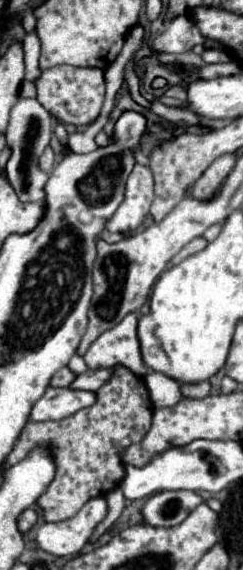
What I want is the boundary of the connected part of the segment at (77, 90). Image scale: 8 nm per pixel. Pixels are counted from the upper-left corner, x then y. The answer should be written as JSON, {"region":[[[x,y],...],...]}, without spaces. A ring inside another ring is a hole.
{"region":[[[54,66],[52,70],[44,70],[40,74],[40,78],[34,82],[36,84],[36,100],[60,122],[64,124],[74,124],[74,126],[82,126],[82,124],[90,124],[98,118],[102,104],[104,104],[104,74],[100,68],[74,68],[74,66]]]}

